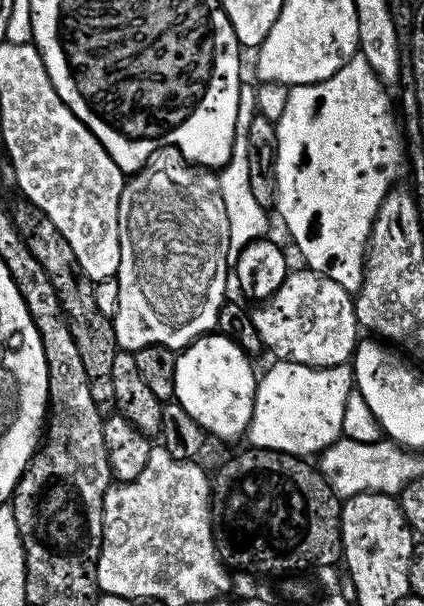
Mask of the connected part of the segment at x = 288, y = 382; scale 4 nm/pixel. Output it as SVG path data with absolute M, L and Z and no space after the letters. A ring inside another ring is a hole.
M276 360L273 363L265 374L259 375L256 384L252 417L249 418L246 427L249 443L258 449L272 449L297 456L321 455L328 446L332 446L343 435L342 412L346 412L346 396L350 396L350 392L354 389L351 365L307 366L283 360Z

